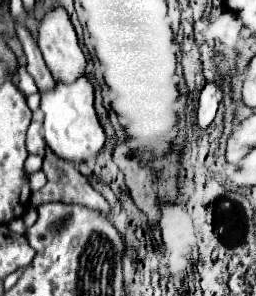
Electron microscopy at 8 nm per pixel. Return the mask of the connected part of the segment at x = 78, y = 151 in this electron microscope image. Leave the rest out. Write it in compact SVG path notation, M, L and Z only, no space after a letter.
M85 74L71 84L55 82L55 88L41 92L39 108L43 112L43 138L57 156L79 164L99 154L105 144L105 132L93 108L93 84Z

